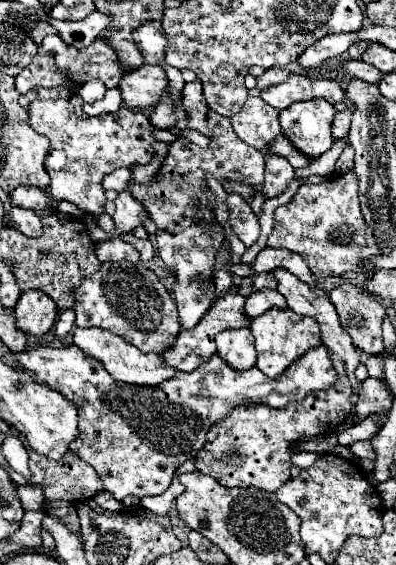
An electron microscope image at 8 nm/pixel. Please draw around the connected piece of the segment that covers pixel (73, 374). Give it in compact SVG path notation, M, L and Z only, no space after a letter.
M78 346L64 348L34 348L16 354L16 360L24 370L32 372L34 378L46 382L52 390L60 392L78 408L78 436L72 442L70 450L80 456L84 462L94 466L100 480L104 482L104 490L112 492L116 500L124 500L126 496L158 496L170 484L174 470L186 462L194 460L196 452L206 442L206 432L212 424L216 424L224 414L242 404L266 404L270 408L282 408L288 402L302 402L310 392L326 390L336 382L336 370L332 368L332 360L328 356L326 346L318 346L308 350L302 358L298 358L282 376L268 378L258 368L250 368L244 372L232 370L218 354L214 354L206 364L198 366L194 372L178 372L176 378L162 382L160 386L144 386L142 390L136 386L124 386L124 382L116 382L96 358L84 354Z

